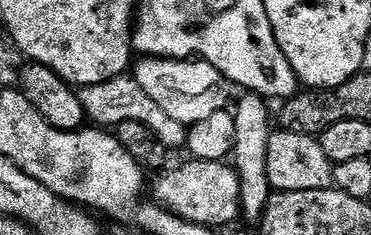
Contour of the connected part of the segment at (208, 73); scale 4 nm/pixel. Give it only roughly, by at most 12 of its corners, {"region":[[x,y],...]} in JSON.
{"region":[[142,58],[134,81],[187,126],[227,107],[206,60]]}

